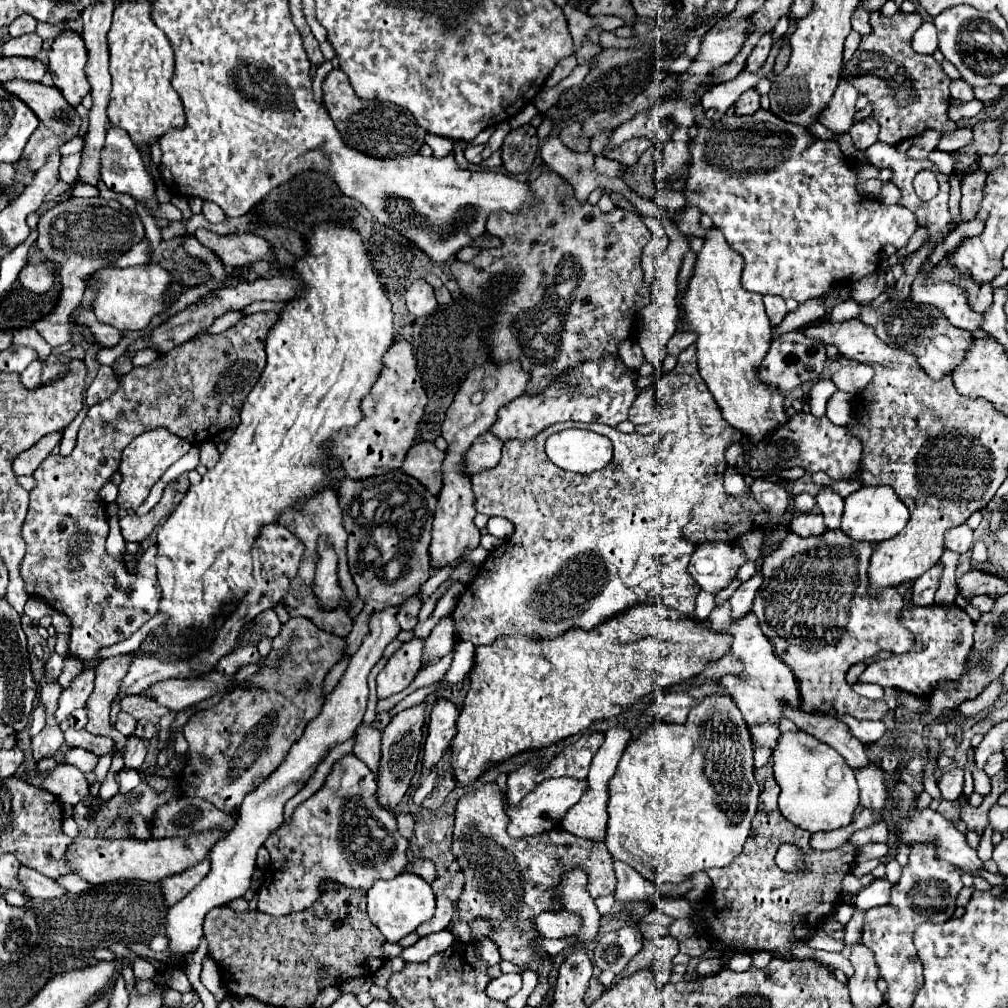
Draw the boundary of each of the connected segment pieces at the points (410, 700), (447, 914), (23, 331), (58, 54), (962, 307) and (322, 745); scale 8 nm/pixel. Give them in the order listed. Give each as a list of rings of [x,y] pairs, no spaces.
[[[431,684],[431,686],[425,686],[425,688],[419,688],[419,690],[415,690],[413,694],[409,694],[405,700],[401,700],[391,712],[393,712],[393,716],[397,714],[397,712],[401,712],[401,710],[405,710],[405,708],[409,708],[409,706],[413,706],[413,704],[421,704],[431,692],[435,692],[439,688],[439,684]]]
[[[443,894],[441,898],[437,898],[437,912],[429,922],[423,922],[423,926],[419,926],[417,934],[419,936],[427,936],[431,932],[439,932],[445,930],[445,926],[451,922],[453,918],[453,902]]]
[[[33,326],[13,330],[13,342],[11,342],[11,346],[35,348],[37,350],[37,360],[41,360],[41,362],[45,362],[47,356],[51,354],[51,346],[39,336],[39,332]]]
[[[61,32],[49,50],[49,72],[53,84],[59,88],[63,98],[71,106],[79,106],[83,96],[89,92],[85,76],[87,50],[83,38],[75,32]]]
[[[919,268],[919,274],[911,286],[911,298],[919,304],[931,304],[939,308],[955,328],[963,328],[969,332],[979,330],[983,316],[973,312],[967,306],[965,290],[947,282],[927,284],[929,278],[931,278],[931,272],[925,272],[923,268]]]
[[[387,606],[387,610],[371,616],[369,634],[365,634],[359,650],[349,660],[349,666],[347,666],[343,678],[339,680],[337,688],[327,696],[327,702],[323,704],[323,710],[319,712],[319,716],[307,724],[305,734],[291,746],[283,764],[255,792],[247,794],[247,798],[243,800],[243,804],[239,808],[237,824],[225,836],[225,840],[219,842],[215,846],[215,850],[211,850],[211,854],[209,854],[209,862],[211,862],[209,874],[183,900],[179,900],[173,908],[167,910],[165,936],[169,938],[167,952],[169,952],[171,966],[183,968],[187,964],[189,956],[199,948],[199,942],[203,938],[203,920],[211,908],[225,906],[227,902],[241,898],[247,892],[247,888],[251,884],[251,874],[255,868],[257,850],[263,846],[263,842],[275,830],[275,826],[283,824],[285,802],[303,788],[303,784],[313,776],[317,764],[329,754],[331,748],[349,740],[355,734],[355,730],[361,724],[363,714],[367,710],[367,700],[369,700],[367,676],[369,676],[371,668],[377,664],[377,660],[383,656],[383,650],[387,648],[387,644],[391,640],[395,640],[397,634],[401,632],[401,626],[395,618],[395,610],[399,610],[399,606]]]

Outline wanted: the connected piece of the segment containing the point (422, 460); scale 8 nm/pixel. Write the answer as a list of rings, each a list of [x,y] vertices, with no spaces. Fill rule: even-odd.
[[[417,442],[405,462],[403,462],[403,472],[405,474],[411,474],[417,482],[421,482],[423,486],[427,486],[427,490],[431,490],[431,494],[439,496],[441,492],[441,482],[443,482],[443,476],[441,476],[441,464],[445,460],[447,452],[441,452],[441,450],[435,448],[435,444],[431,442]]]

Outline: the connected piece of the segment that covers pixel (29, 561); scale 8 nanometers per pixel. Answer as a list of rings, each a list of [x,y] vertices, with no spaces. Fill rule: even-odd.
[[[255,312],[241,318],[235,326],[227,328],[217,336],[193,338],[167,354],[161,354],[153,364],[143,368],[133,368],[121,378],[121,386],[111,398],[89,408],[79,434],[77,446],[71,456],[61,458],[55,454],[47,456],[45,462],[35,470],[33,478],[37,486],[31,490],[29,512],[23,522],[23,540],[27,542],[27,554],[21,564],[21,576],[25,580],[25,590],[29,596],[41,596],[53,610],[65,614],[71,620],[71,642],[69,654],[83,662],[89,662],[105,646],[113,646],[129,638],[139,630],[145,620],[149,620],[159,610],[159,584],[157,584],[156,546],[150,547],[138,557],[135,572],[127,570],[125,560],[113,558],[105,550],[105,538],[109,534],[109,524],[105,518],[105,502],[97,496],[99,488],[109,482],[111,474],[117,472],[123,448],[139,434],[163,426],[177,434],[189,444],[205,442],[223,430],[235,428],[239,424],[239,412],[243,400],[257,384],[265,366],[265,336],[271,324],[277,322],[275,312]]]

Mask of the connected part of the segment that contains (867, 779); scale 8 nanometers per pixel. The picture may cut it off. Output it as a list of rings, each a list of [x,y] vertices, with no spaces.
[[[871,764],[861,770],[855,770],[855,778],[861,788],[861,806],[879,814],[881,810],[887,808],[887,788],[885,780],[889,778],[887,772],[883,772],[879,766]]]

